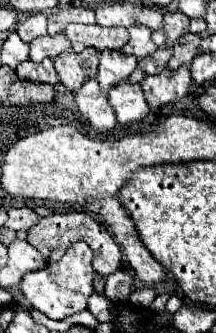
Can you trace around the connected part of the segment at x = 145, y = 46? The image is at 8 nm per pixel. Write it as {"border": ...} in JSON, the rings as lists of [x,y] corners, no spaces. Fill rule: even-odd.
{"border":[[[136,25],[136,27],[130,27],[128,31],[130,31],[130,41],[122,47],[124,53],[142,59],[142,57],[150,57],[158,49],[152,41],[152,29]]]}

